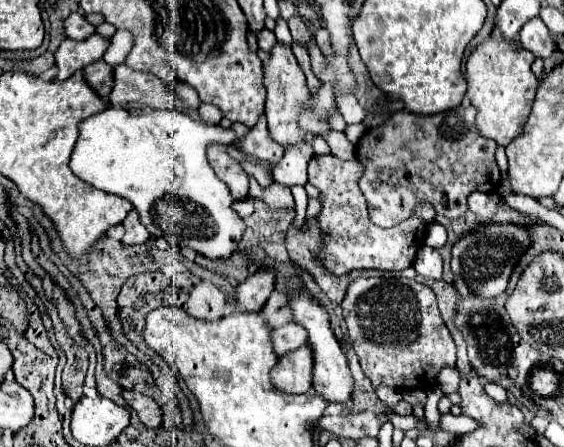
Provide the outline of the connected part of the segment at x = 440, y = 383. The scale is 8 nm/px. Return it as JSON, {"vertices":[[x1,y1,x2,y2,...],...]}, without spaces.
{"vertices":[[443,367,441,373,437,375,437,387,447,395,457,391,457,385,459,385,459,371,455,367]]}

